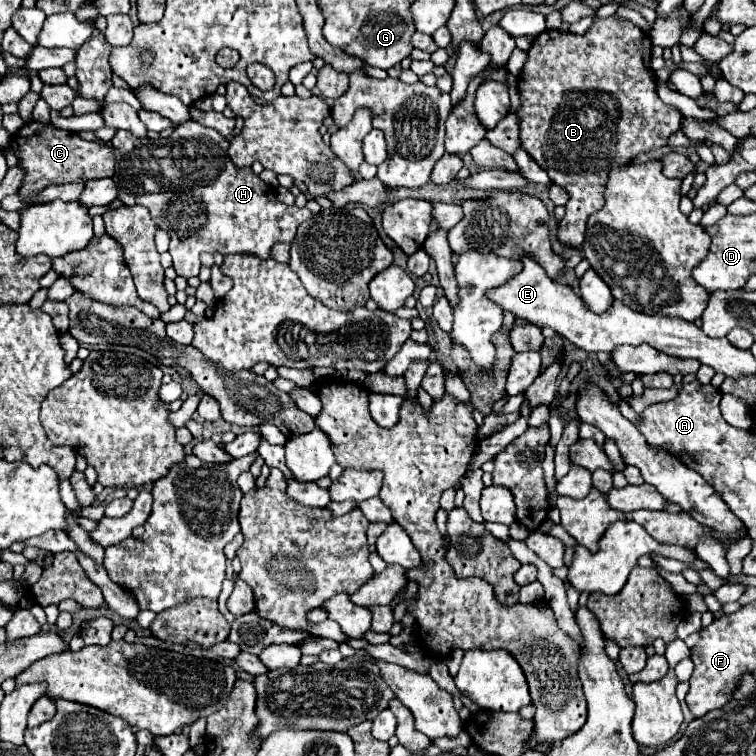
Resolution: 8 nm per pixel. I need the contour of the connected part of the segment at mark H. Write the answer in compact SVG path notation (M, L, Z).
M118 130L114 134L114 138L110 140L112 148L116 152L116 174L114 174L114 182L118 188L118 200L124 206L132 206L132 204L140 204L146 206L150 210L150 216L154 220L154 224L158 228L164 228L170 234L170 254L174 258L174 270L178 276L190 278L190 276L198 276L200 270L200 252L220 252L220 254L256 254L260 258L268 258L270 256L270 248L276 242L292 242L296 236L296 228L304 222L308 222L312 218L312 212L308 208L298 208L298 206L286 206L282 204L274 190L264 184L254 172L252 168L246 170L238 170L236 166L232 166L226 148L228 148L228 140L222 138L220 134L216 134L216 160L218 160L218 168L216 168L216 176L202 176L202 182L192 184L192 186L182 186L178 190L170 190L166 186L160 186L160 192L142 192L138 190L138 194L132 194L132 182L138 186L142 186L144 174L148 176L148 164L144 164L142 156L134 156L134 138L130 132L126 130Z

